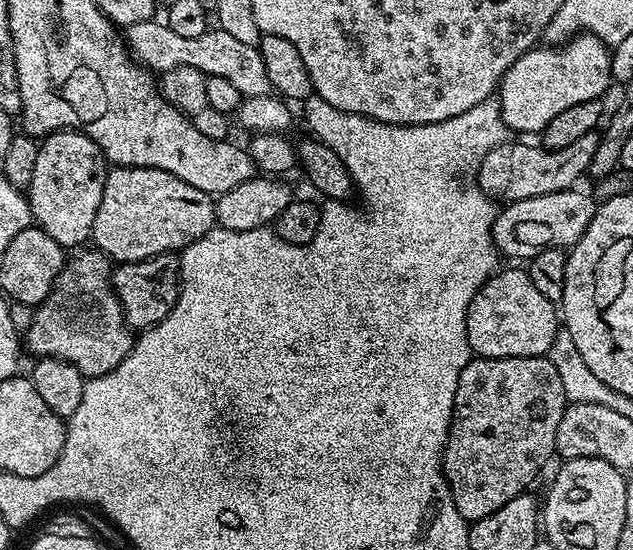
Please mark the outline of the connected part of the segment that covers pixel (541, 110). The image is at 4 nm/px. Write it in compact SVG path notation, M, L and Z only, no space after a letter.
M577 34L574 38L562 43L558 48L547 48L551 50L539 50L540 48L532 48L527 53L522 54L514 64L504 72L502 79L497 87L497 101L499 104L499 110L502 112L503 119L507 124L508 131L517 133L519 136L531 136L527 134L538 135L541 131L547 127L547 125L554 120L557 116L561 116L561 112L565 112L565 108L573 108L573 104L585 104L586 102L594 102L602 99L603 93L607 90L607 85L612 85L613 79L611 77L611 50L606 44L595 37L593 34Z

